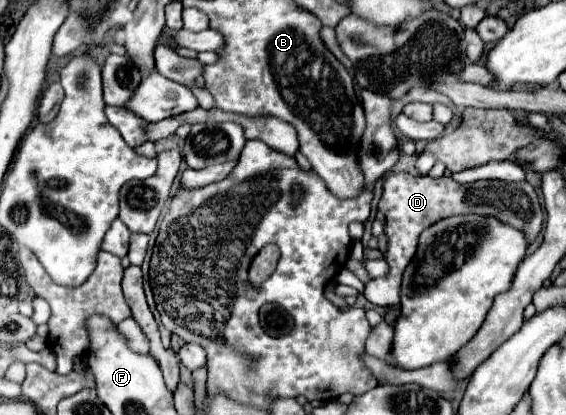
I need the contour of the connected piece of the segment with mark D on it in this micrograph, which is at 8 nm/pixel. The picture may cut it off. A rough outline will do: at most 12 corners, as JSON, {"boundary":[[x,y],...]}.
{"boundary":[[393,173],[383,181],[389,273],[363,295],[399,303],[401,275],[433,223],[493,215],[527,243],[543,211],[527,181],[457,183]]}

